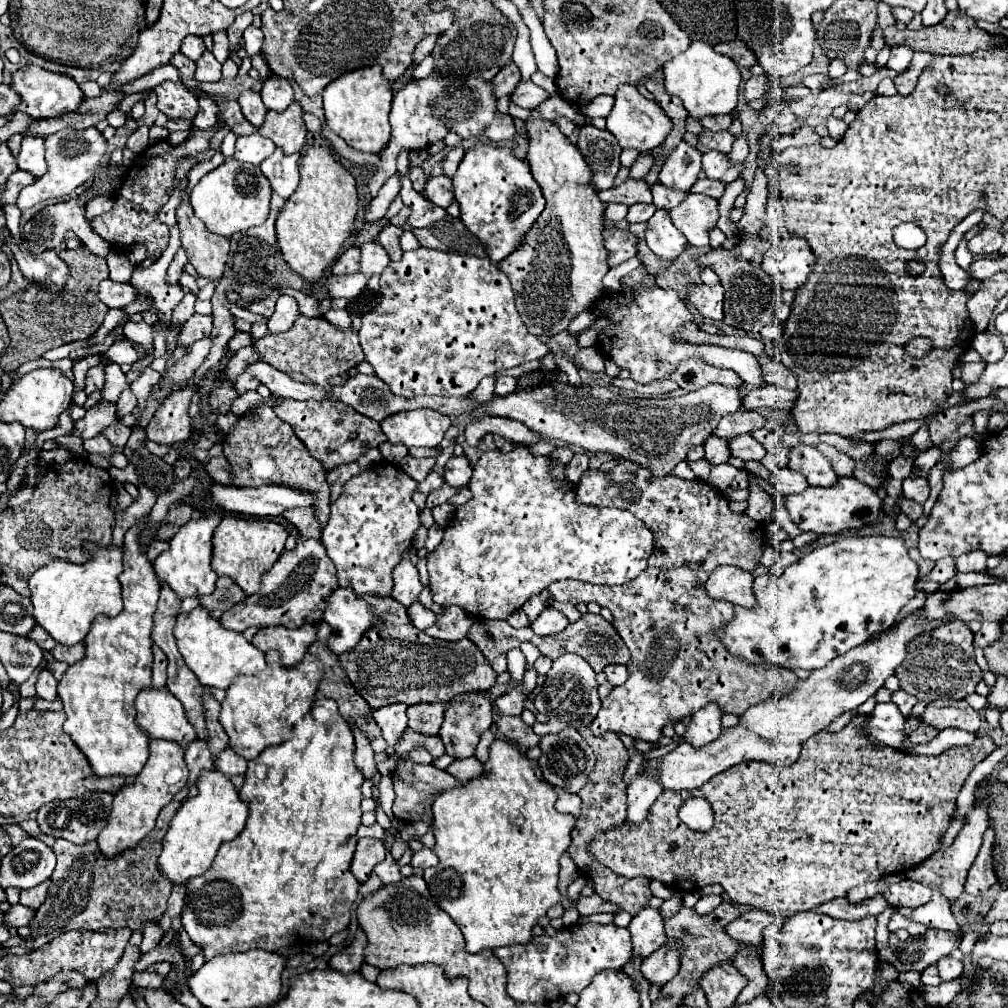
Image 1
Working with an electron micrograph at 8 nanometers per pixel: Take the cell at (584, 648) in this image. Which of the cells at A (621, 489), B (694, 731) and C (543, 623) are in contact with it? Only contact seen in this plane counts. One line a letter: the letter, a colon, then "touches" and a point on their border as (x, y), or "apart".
A: touches (623, 641)
B: apart
C: touches (551, 634)

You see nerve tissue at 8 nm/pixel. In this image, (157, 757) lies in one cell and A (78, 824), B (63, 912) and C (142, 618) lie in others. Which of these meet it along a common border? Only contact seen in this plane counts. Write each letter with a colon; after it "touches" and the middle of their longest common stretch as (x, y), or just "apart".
A: touches (107, 818)
B: touches (122, 851)
C: touches (147, 758)

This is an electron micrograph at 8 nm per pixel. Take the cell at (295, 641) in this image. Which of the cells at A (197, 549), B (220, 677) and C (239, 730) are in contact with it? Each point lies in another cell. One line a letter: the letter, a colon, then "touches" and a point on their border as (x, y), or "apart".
A: apart
B: touches (257, 647)
C: touches (281, 660)

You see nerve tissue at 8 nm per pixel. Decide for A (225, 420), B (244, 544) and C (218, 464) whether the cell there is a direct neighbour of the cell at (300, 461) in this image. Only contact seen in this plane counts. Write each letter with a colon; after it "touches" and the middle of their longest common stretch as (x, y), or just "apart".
A: touches (231, 428)
B: apart
C: touches (229, 467)

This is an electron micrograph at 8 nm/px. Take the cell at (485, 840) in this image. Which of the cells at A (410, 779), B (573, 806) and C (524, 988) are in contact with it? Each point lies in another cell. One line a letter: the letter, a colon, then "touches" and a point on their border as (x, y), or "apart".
A: touches (451, 789)
B: touches (558, 810)
C: touches (513, 944)

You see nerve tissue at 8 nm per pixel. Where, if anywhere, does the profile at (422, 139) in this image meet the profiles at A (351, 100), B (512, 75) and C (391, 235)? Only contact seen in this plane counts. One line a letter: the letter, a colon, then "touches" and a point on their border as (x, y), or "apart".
A: touches (389, 123)
B: touches (493, 90)
C: apart

